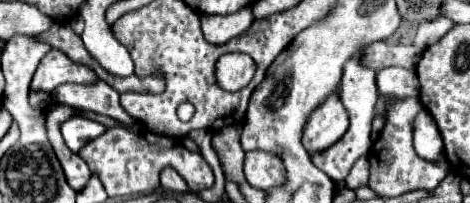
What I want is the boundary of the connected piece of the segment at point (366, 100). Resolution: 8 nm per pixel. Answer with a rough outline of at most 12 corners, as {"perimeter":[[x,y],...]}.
{"perimeter":[[357,54],[343,68],[341,100],[351,126],[311,162],[343,182],[371,146],[375,70]]}

